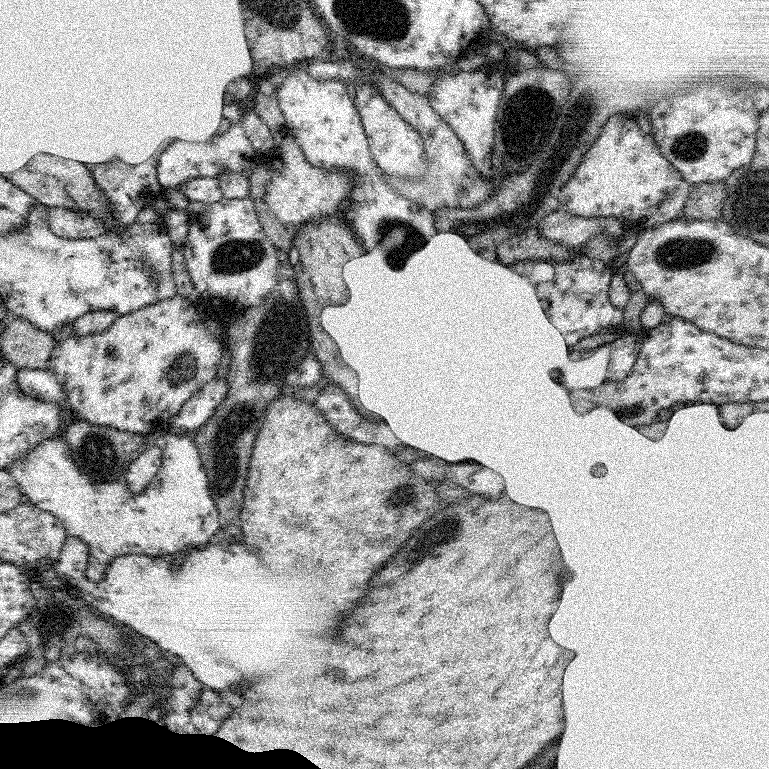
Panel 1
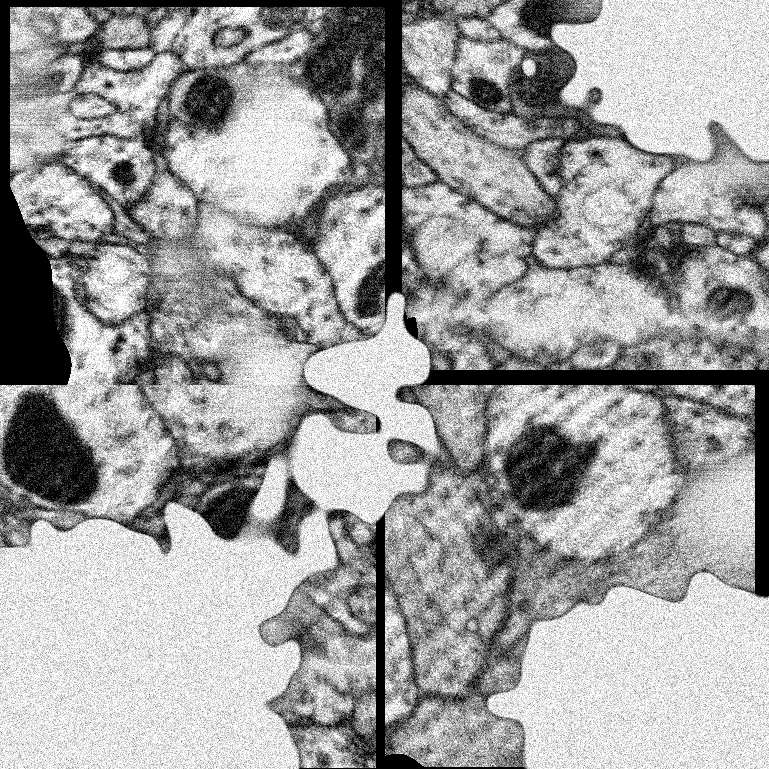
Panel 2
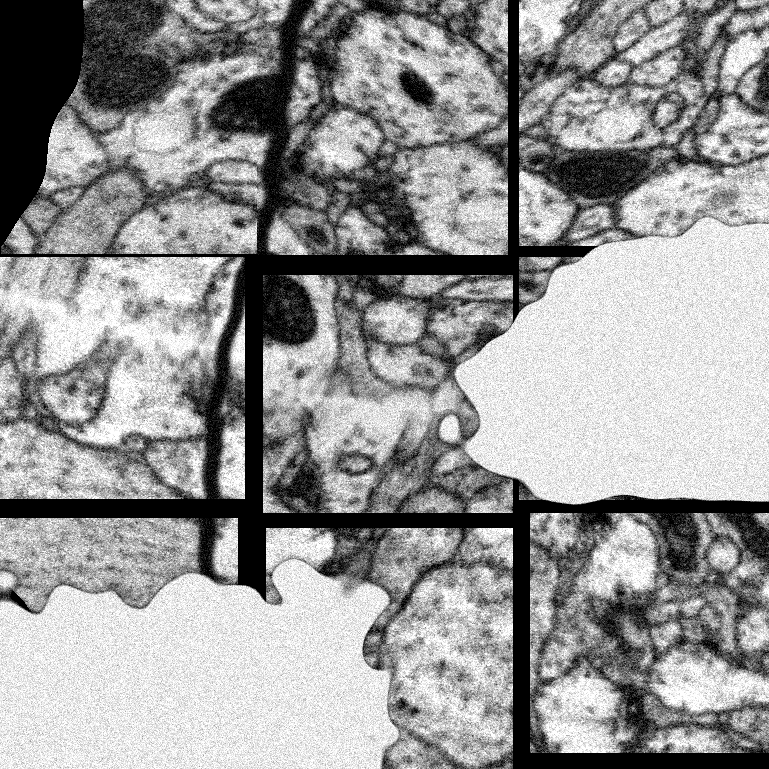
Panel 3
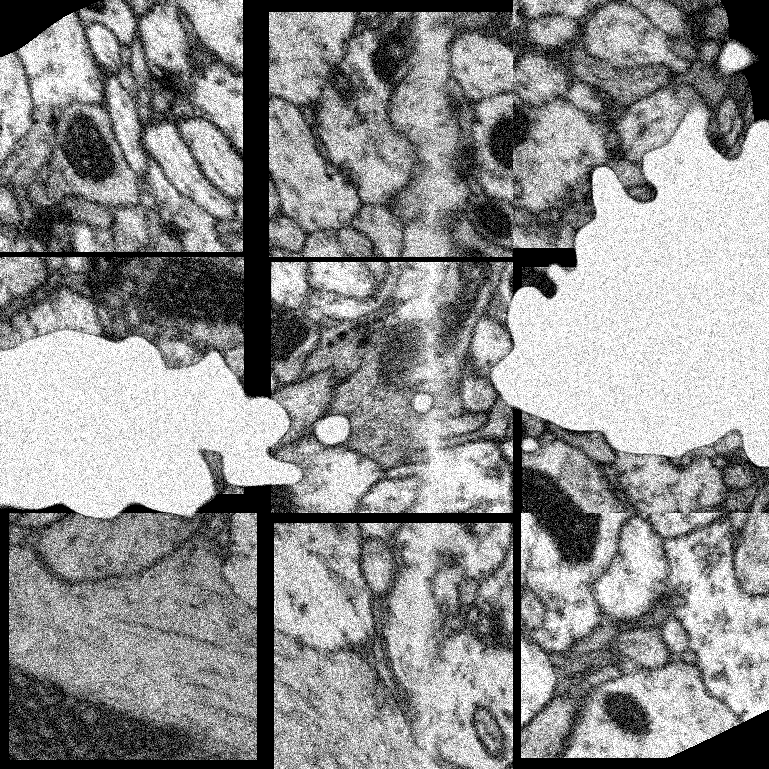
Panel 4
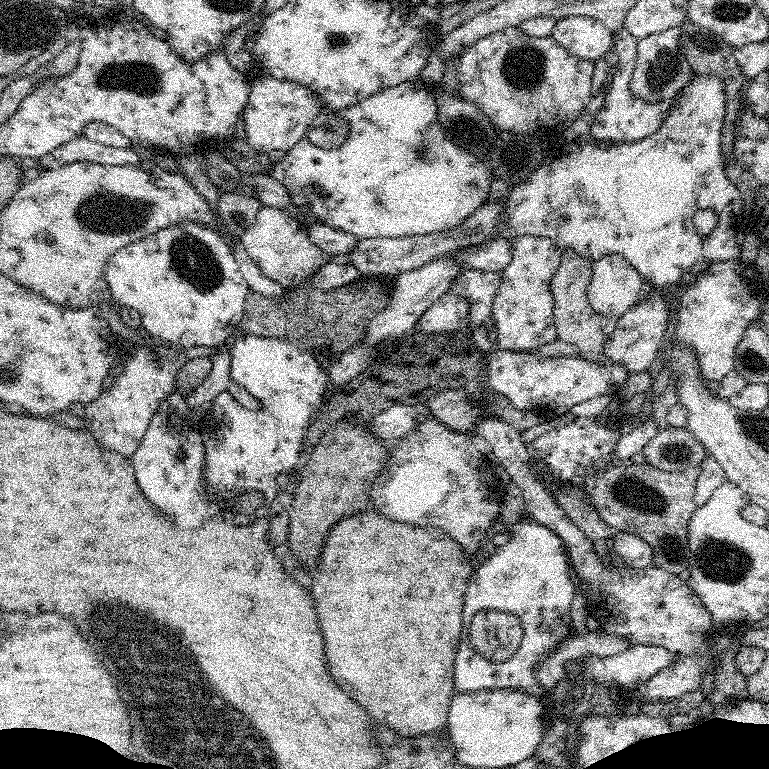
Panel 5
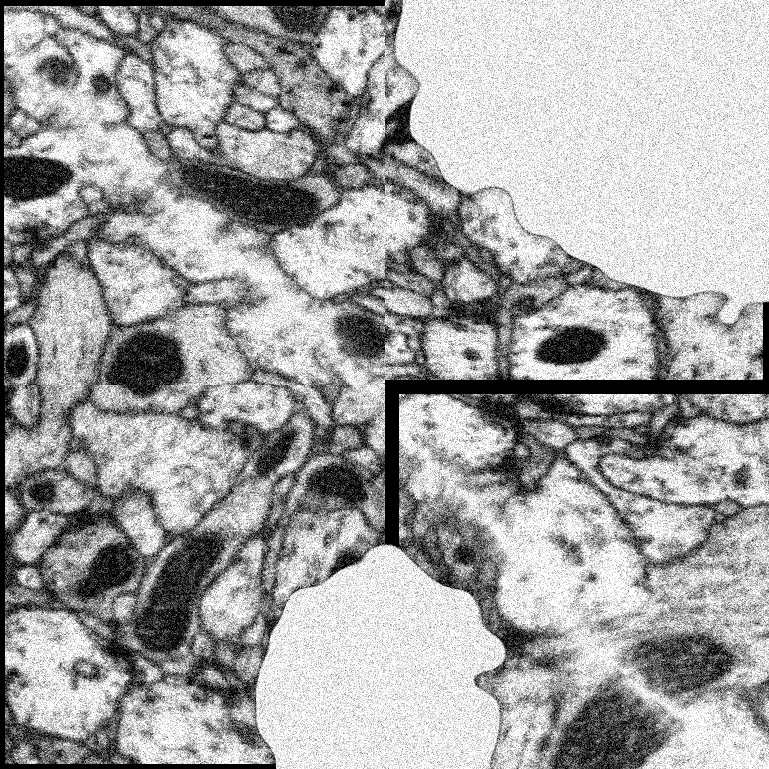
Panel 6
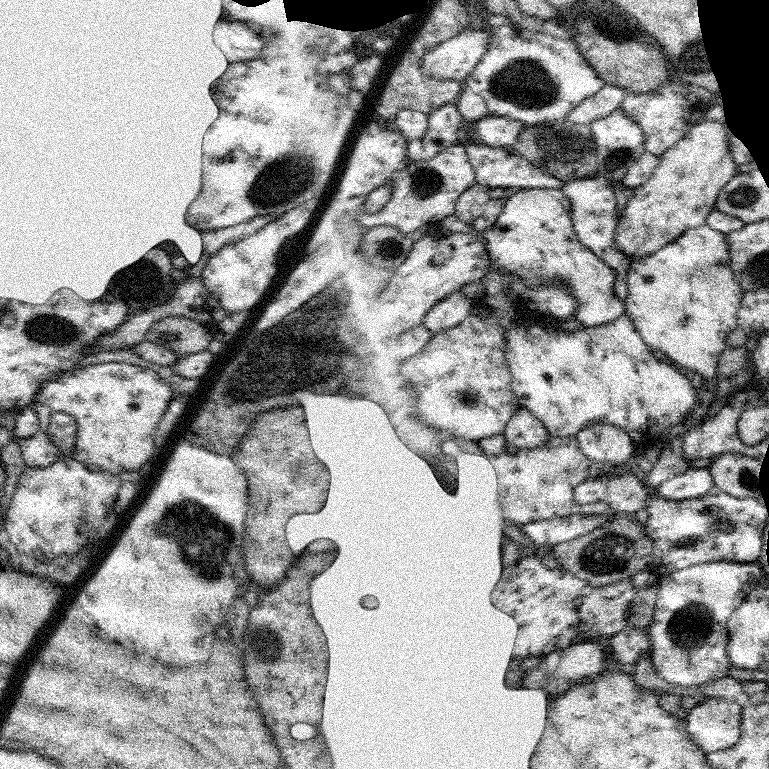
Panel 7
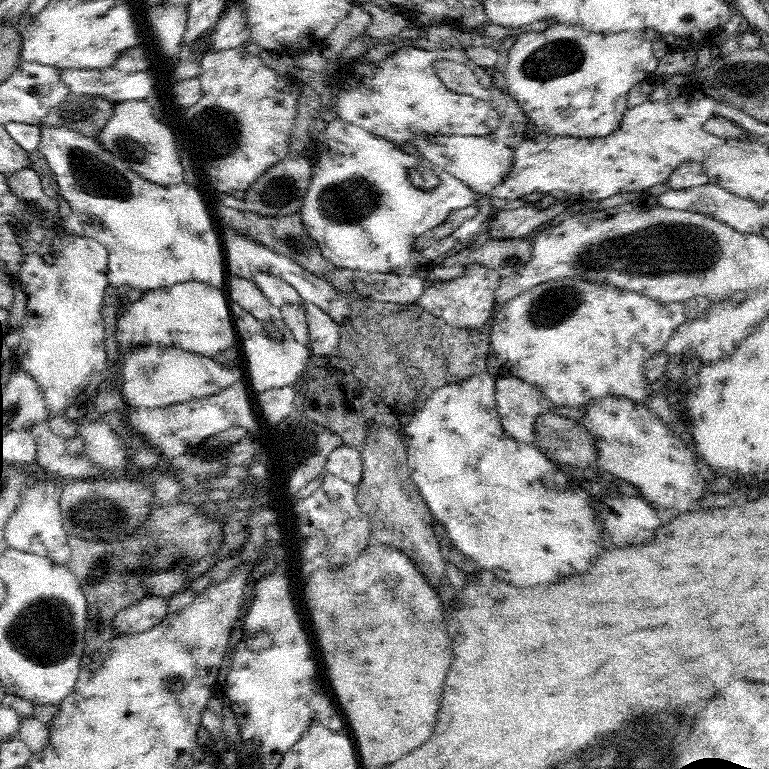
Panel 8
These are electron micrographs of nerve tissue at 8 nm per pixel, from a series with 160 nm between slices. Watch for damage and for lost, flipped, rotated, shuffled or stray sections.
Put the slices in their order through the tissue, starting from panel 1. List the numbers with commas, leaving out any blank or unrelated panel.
1, 2, 7, 4, 8, 5, 3, 6

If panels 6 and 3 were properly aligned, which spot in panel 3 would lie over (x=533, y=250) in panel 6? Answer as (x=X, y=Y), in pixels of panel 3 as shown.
(x=302, y=181)

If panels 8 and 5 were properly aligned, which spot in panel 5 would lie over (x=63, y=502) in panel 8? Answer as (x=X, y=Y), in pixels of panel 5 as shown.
(x=690, y=445)

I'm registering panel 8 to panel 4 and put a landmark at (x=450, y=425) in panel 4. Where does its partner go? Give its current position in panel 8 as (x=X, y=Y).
(x=469, y=320)

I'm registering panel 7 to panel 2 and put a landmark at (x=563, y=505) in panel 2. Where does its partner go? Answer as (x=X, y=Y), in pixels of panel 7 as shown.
(x=187, y=591)

